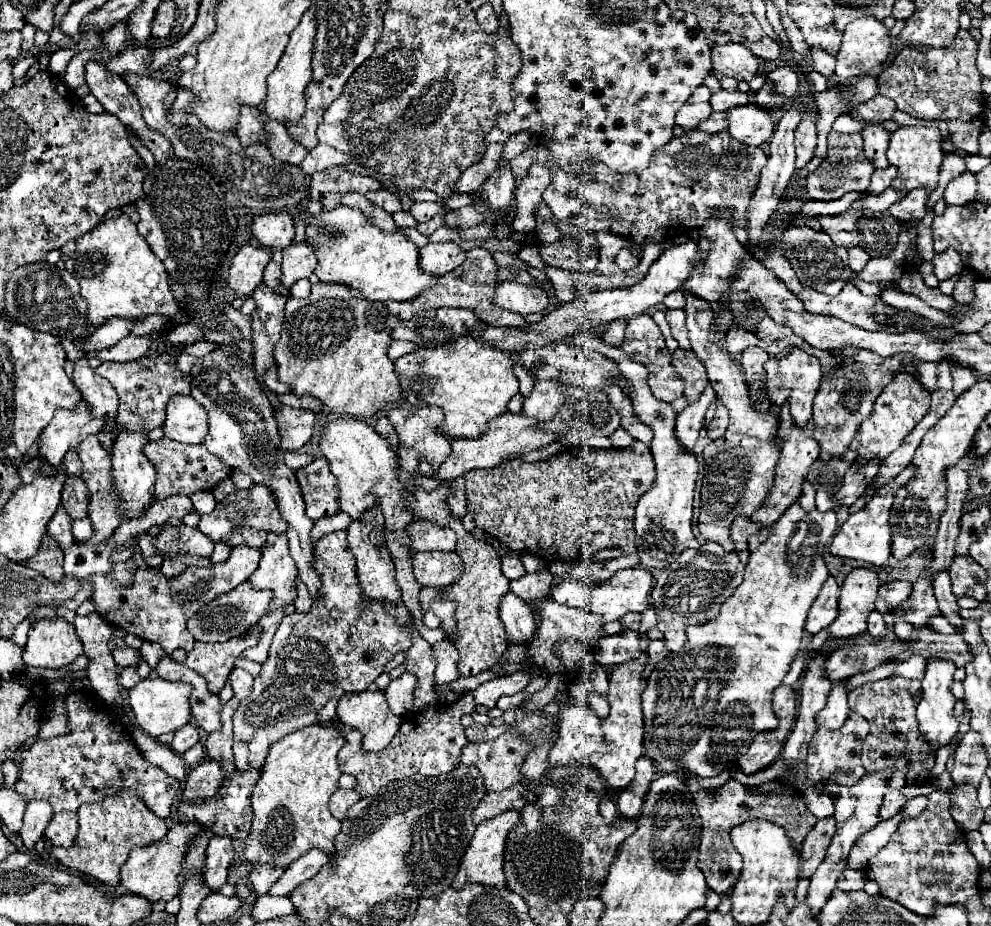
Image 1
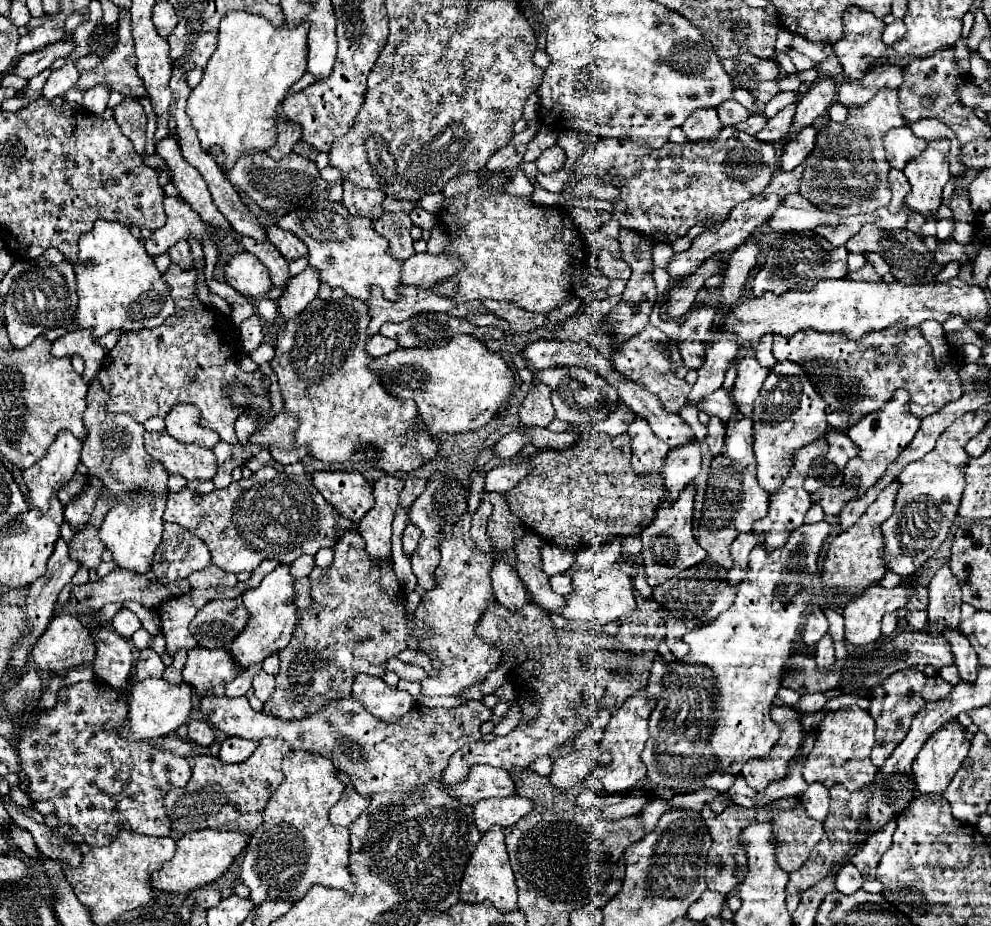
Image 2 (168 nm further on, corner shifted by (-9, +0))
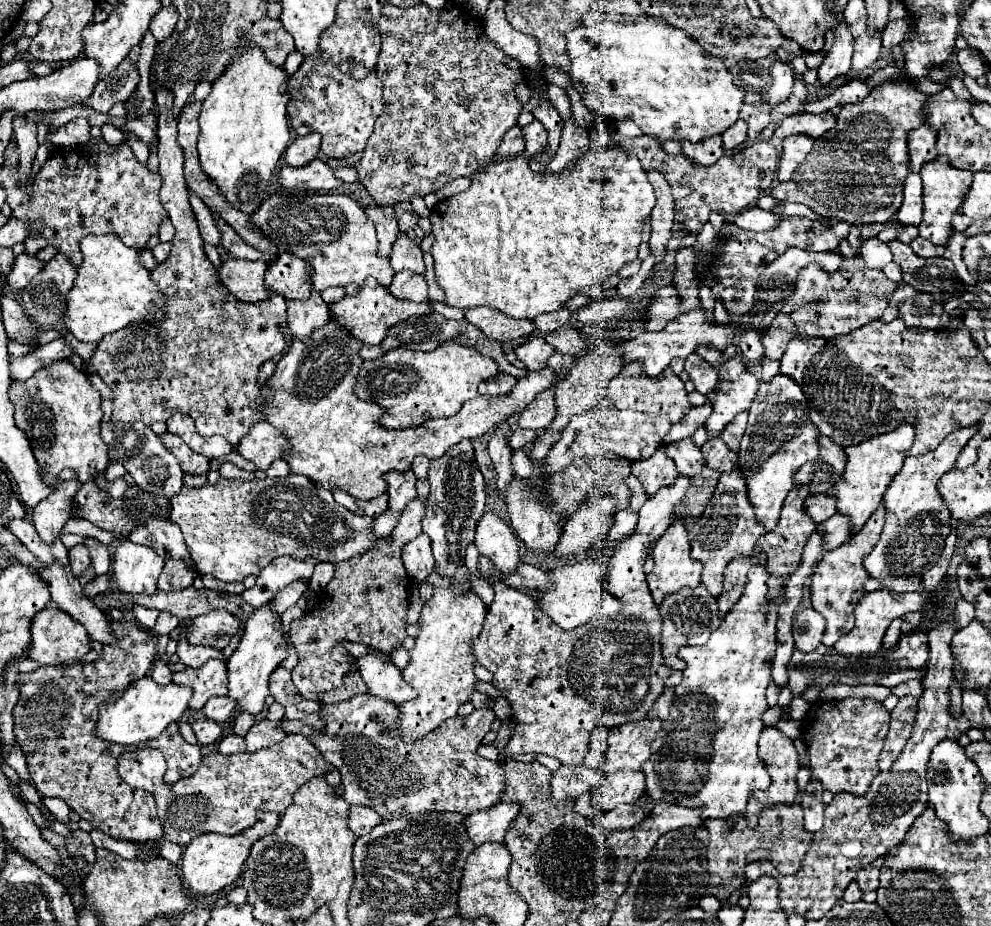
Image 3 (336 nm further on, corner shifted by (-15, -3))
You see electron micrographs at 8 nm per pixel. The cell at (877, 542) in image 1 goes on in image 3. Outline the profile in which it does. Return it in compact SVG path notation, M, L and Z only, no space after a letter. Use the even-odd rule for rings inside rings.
M879 509L875 511L875 515L869 517L869 521L865 523L865 527L855 535L851 537L847 543L843 543L839 549L835 551L829 551L823 555L823 559L819 561L817 565L817 575L813 573L811 577L811 605L815 611L819 611L825 621L827 621L827 627L825 627L825 635L823 635L823 645L827 647L833 647L835 641L839 641L843 635L847 635L853 625L855 625L855 617L853 617L853 607L855 603L859 601L859 597L863 595L861 593L861 587L863 583L869 579L867 571L863 569L861 561L863 557L867 557L871 553L871 549L877 545L879 541L879 535L883 531L883 519L885 519L885 509Z

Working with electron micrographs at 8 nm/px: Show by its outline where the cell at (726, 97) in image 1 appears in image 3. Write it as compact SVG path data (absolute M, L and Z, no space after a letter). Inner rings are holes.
M739 119L735 125L731 125L723 135L721 135L721 143L725 151L733 151L737 147L741 147L747 141L747 125L743 123L743 119Z

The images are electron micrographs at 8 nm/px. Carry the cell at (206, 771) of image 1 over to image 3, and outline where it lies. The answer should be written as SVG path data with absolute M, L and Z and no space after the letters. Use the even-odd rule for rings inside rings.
M261 721L257 725L253 725L249 729L249 733L245 735L245 743L247 743L247 751L259 751L259 749L267 749L275 743L279 743L287 733L281 729L279 721Z

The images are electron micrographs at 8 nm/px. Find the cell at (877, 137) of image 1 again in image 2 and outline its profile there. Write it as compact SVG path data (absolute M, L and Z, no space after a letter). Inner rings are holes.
M893 128L885 134L883 146L887 152L887 162L891 168L903 170L909 158L917 156L919 152L925 150L925 140L917 138L911 128Z

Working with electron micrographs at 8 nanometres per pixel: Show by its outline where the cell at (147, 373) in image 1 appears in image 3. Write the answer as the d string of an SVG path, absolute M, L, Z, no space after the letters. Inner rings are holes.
M155 87L155 103L159 109L159 175L163 177L161 187L161 203L175 227L175 237L171 241L171 253L169 257L157 265L155 271L151 271L153 283L159 287L159 291L165 297L165 313L167 319L163 321L147 321L137 319L129 327L123 327L115 333L105 335L89 363L87 371L97 373L115 393L113 399L113 421L123 423L135 423L141 421L145 425L151 425L153 421L167 421L173 411L185 413L193 417L197 432L203 437L221 435L225 437L233 447L237 447L239 439L249 433L249 429L263 421L263 415L257 415L257 399L263 395L265 387L259 387L257 373L265 361L269 361L273 355L279 355L285 349L285 337L281 333L281 325L287 321L287 305L285 299L279 299L279 295L271 295L263 303L235 303L235 297L223 287L217 269L207 259L203 251L203 239L197 229L195 213L189 205L189 189L183 177L183 149L177 143L177 121L171 113L173 105L173 93Z

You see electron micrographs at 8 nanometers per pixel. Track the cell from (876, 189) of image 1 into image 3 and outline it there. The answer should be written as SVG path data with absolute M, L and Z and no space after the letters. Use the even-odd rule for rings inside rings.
M911 173L905 179L903 189L903 205L897 211L897 221L903 225L919 225L923 215L923 197L921 197L921 175Z

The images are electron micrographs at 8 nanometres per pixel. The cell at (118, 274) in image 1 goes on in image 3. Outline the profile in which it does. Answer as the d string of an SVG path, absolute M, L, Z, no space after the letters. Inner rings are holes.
M87 235L81 239L83 263L77 267L73 289L67 293L63 323L83 343L99 343L105 333L119 331L135 319L163 317L165 299L159 295L151 273L137 263L139 251L123 245L115 235Z

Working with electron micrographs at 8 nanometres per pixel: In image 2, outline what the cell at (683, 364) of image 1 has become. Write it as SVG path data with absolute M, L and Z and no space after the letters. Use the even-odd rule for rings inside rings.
M715 390L709 396L705 396L701 402L697 402L697 410L709 416L719 416L721 420L727 422L733 414L733 402L725 390Z

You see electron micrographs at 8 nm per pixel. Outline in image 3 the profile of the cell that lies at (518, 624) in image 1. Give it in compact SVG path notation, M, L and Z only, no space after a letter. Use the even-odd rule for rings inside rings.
M487 511L477 523L475 545L487 555L499 571L515 571L519 563L519 547L513 529L495 513Z

